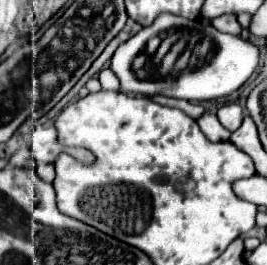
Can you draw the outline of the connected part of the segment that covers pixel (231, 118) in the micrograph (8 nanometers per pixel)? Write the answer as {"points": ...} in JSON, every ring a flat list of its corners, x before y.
{"points":[[225,104,217,110,217,118,229,132,235,132,243,120,243,108,239,104]]}

